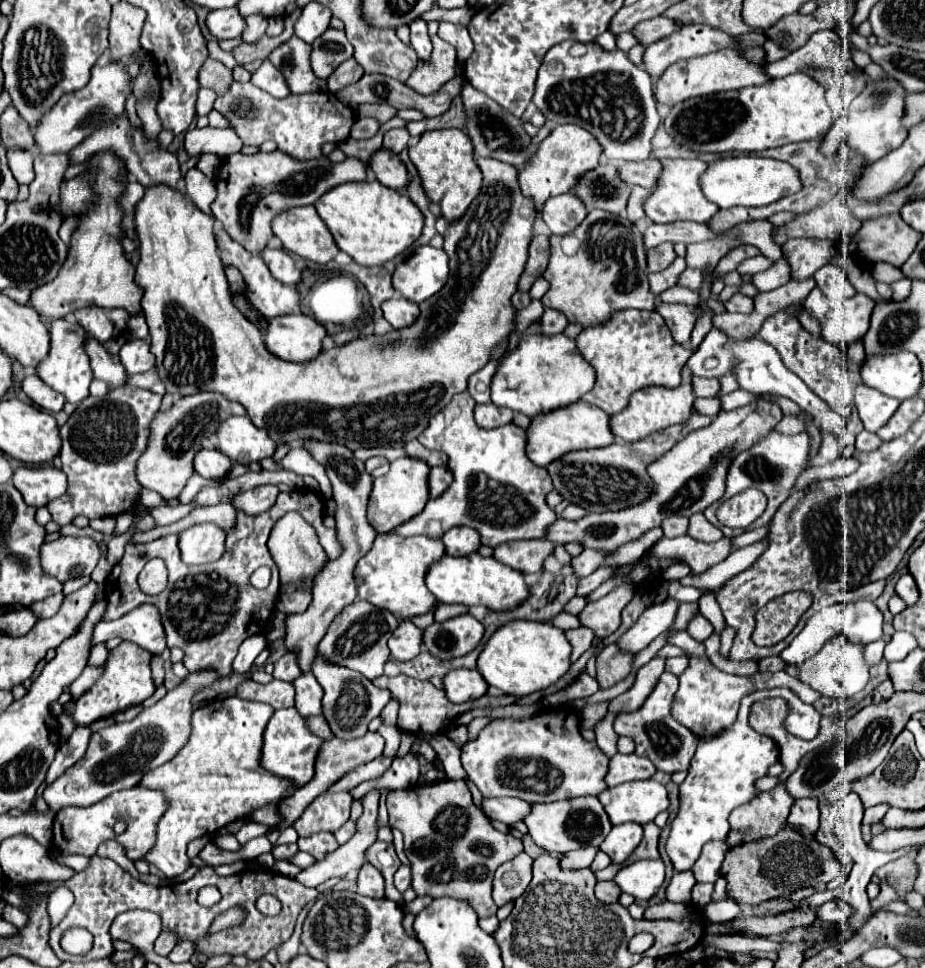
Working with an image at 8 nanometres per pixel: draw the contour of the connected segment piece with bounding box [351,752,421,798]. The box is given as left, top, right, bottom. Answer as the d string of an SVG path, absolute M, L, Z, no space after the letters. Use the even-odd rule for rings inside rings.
M409 752L405 758L393 760L391 768L383 776L359 784L355 790L351 790L351 794L357 798L363 798L363 794L371 790L403 790L403 788L415 786L419 776L421 776L419 762L415 760L415 754Z

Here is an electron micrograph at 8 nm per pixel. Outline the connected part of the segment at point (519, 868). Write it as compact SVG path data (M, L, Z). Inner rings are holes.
M523 852L497 868L493 880L493 900L497 906L519 898L527 890L531 882L531 864L533 860Z

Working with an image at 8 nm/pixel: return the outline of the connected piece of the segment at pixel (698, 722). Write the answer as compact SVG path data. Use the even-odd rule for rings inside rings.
M673 632L669 636L669 644L679 646L687 656L689 656L689 666L683 674L679 674L679 690L673 696L673 704L671 704L671 716L687 726L697 738L713 738L717 736L721 730L729 728L735 720L737 720L737 710L739 710L739 702L743 696L755 692L755 690L769 690L769 688L789 688L801 702L805 704L813 704L819 694L815 694L815 690L807 690L807 686L795 682L793 676L789 676L787 672L757 672L753 676L731 676L721 672L719 668L715 668L709 658L705 656L705 646L697 640L693 640L687 632Z

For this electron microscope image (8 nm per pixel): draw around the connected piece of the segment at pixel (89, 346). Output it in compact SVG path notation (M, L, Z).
M87 334L85 352L87 352L89 360L91 360L91 370L93 370L95 378L105 380L113 388L127 382L127 374L123 372L123 366L119 362L119 358L109 354L99 342L95 342L95 338L91 334Z

